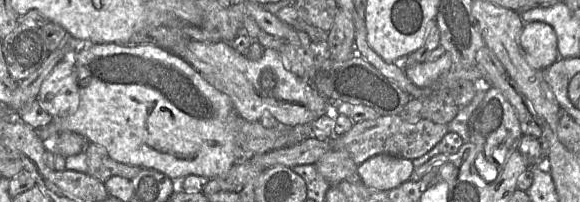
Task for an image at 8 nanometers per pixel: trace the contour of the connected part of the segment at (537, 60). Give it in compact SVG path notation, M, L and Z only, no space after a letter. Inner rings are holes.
M544 22L526 23L520 36L520 46L530 64L537 69L543 70L559 58L555 31Z

